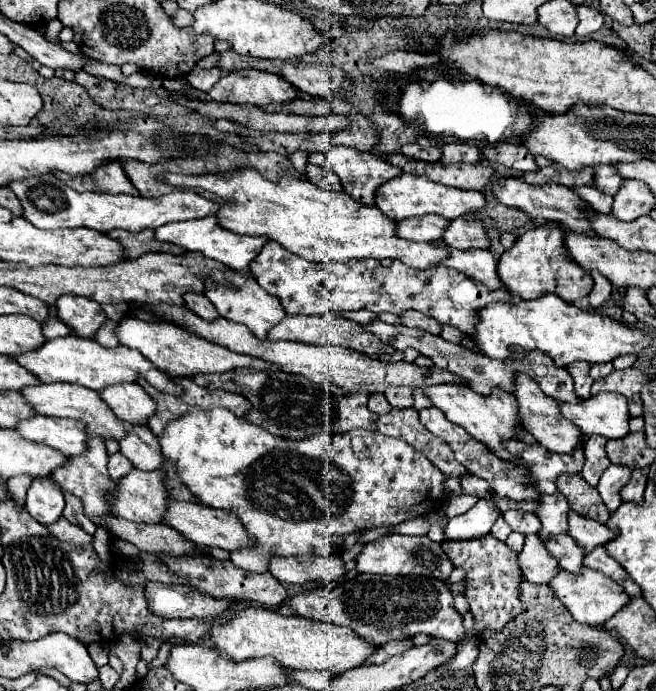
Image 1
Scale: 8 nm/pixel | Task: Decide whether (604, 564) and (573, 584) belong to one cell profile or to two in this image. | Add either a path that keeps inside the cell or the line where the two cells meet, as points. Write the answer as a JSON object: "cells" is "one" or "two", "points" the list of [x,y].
{"cells":"two","points":[[584,566],[594,569],[606,575],[609,579],[616,581],[630,597]]}

